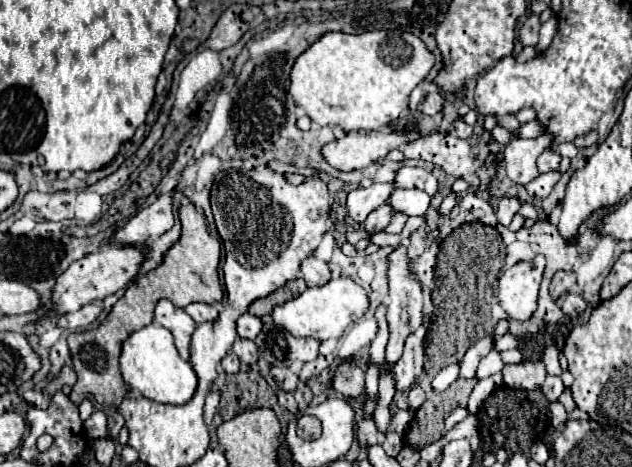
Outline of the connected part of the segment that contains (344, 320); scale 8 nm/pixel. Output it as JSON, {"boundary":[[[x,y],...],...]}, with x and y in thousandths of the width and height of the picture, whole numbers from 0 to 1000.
{"boundary":[[[530,595],[511,612],[483,617],[479,630],[435,655],[429,675],[419,675],[411,683],[419,694],[429,690],[429,677],[432,677],[432,690],[451,702],[454,711],[460,711],[464,719],[489,719],[498,728],[517,728],[517,724],[540,724],[543,707],[555,690],[568,685],[581,668],[581,660],[584,660],[584,638],[571,612],[565,612],[552,595]]]}

